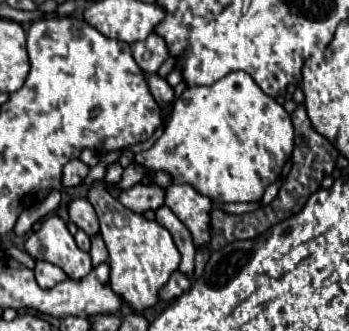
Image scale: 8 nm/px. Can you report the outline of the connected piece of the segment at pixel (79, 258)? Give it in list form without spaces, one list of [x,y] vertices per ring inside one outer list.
[[[57,216],[47,218],[41,230],[27,238],[25,250],[35,260],[45,260],[59,266],[73,280],[81,280],[89,274],[89,270],[93,270],[91,256],[77,248],[67,224]]]

